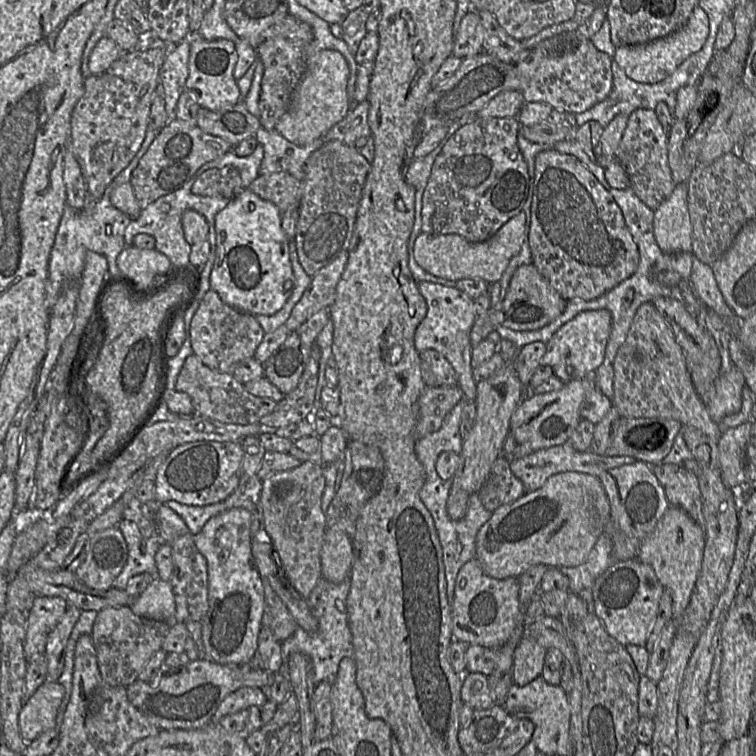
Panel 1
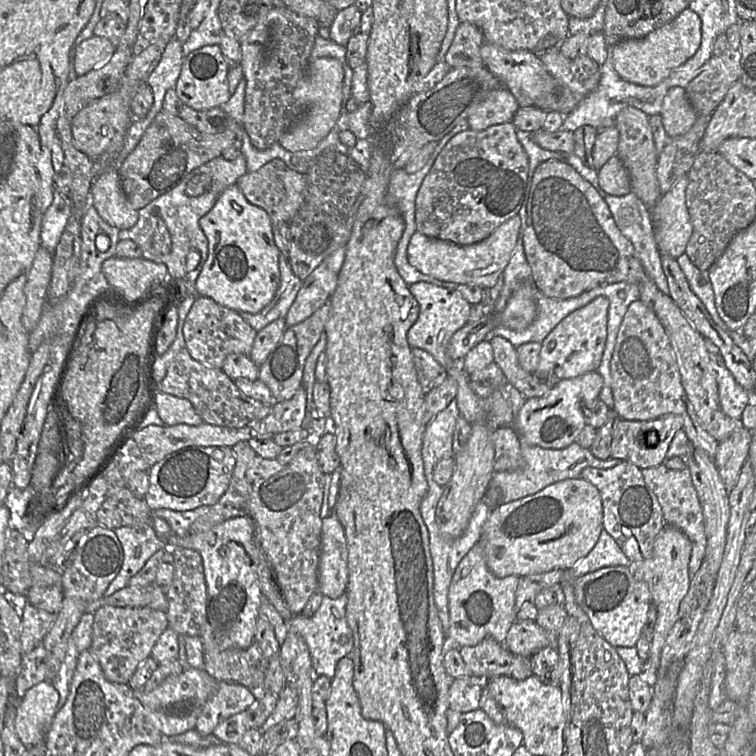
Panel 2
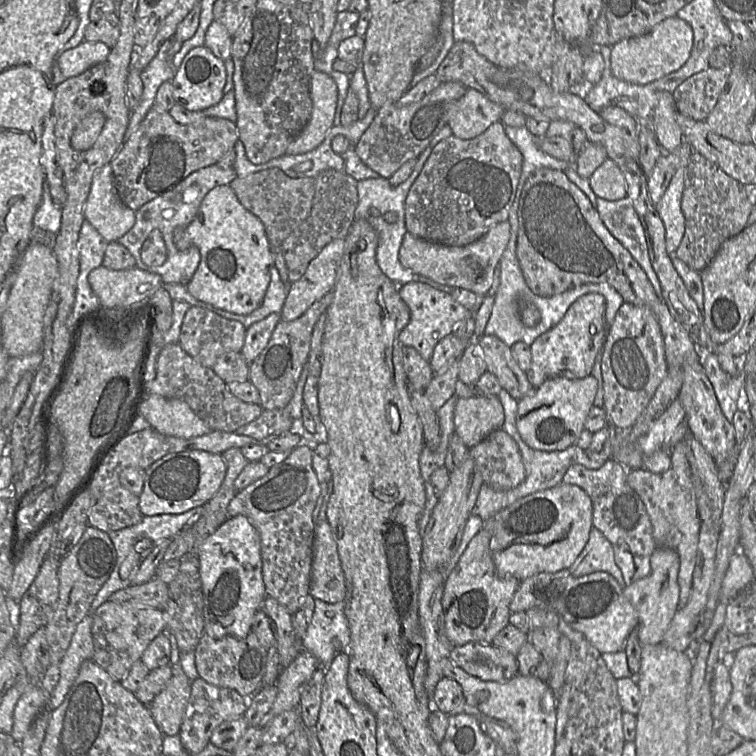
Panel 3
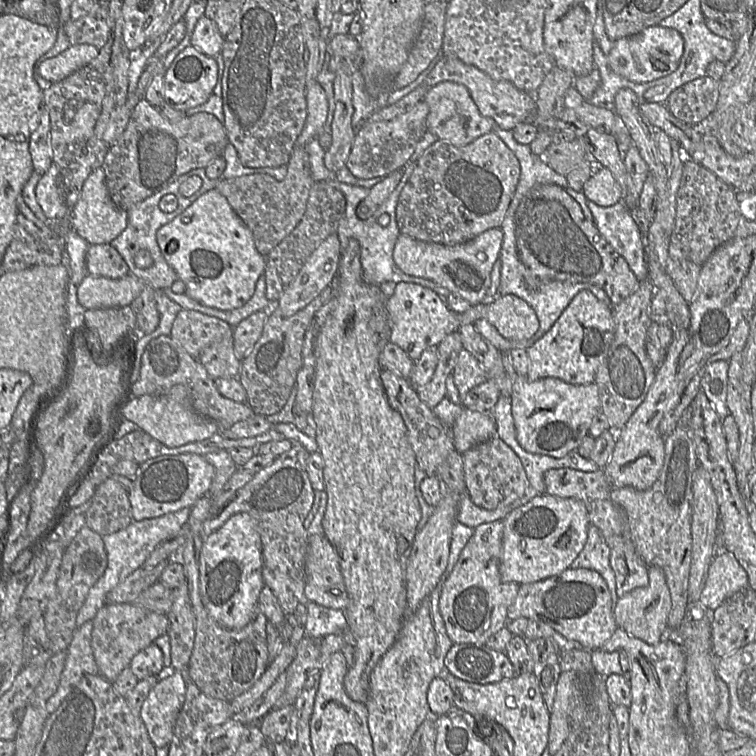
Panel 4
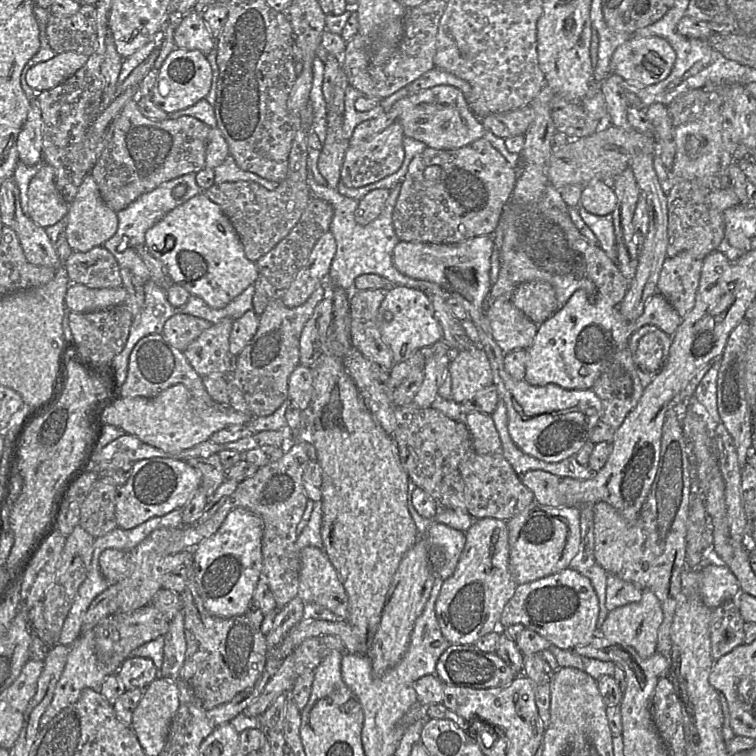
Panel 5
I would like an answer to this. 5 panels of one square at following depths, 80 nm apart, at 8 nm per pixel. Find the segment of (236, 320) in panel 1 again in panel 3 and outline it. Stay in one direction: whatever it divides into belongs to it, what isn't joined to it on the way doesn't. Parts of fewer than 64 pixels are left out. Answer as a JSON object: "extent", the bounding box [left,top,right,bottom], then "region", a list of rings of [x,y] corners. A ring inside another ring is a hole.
{"extent":[179,306,246,368],"region":[[[191,306],[181,325],[179,344],[196,361],[205,367],[212,368],[221,355],[227,352],[241,352],[246,329],[239,321],[225,318],[210,309]]]}

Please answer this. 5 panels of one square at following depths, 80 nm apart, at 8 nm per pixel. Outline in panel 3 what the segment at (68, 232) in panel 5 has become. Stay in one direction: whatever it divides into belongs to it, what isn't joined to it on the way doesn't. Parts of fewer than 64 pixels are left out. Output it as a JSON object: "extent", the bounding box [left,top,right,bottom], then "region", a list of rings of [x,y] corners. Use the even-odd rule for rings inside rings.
{"extent":[84,162,135,243],"region":[[[110,162],[100,168],[92,179],[84,206],[84,218],[99,232],[107,243],[117,241],[135,224],[135,211],[127,207],[118,196]]]}

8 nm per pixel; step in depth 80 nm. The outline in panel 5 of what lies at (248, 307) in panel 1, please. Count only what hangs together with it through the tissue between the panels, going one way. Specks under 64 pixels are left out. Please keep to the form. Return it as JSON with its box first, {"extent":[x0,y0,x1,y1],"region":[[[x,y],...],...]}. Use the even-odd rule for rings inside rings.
{"extent":[145,193,259,308],"region":[[[200,193],[169,211],[147,230],[145,246],[160,261],[173,283],[201,298],[212,308],[223,308],[254,284],[259,272],[249,260],[229,218],[220,206]]]}

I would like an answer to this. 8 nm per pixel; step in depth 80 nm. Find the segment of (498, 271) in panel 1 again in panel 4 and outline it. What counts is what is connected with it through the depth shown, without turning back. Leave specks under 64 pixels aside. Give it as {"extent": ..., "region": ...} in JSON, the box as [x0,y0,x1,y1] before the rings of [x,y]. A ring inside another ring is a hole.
{"extent":[393,227,503,306],"region":[[[500,227],[489,229],[457,245],[426,243],[400,234],[394,247],[393,260],[405,274],[429,279],[475,306],[487,297],[491,270],[500,256],[502,242],[503,232]]]}

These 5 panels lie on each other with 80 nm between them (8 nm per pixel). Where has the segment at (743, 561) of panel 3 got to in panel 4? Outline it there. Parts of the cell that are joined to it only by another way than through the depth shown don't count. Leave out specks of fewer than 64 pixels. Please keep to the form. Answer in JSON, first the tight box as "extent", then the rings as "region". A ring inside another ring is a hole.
{"extent":[698,547,748,616],"region":[[[718,547],[698,604],[712,616],[715,609],[726,599],[746,587],[748,587],[748,575],[745,569],[731,552]]]}

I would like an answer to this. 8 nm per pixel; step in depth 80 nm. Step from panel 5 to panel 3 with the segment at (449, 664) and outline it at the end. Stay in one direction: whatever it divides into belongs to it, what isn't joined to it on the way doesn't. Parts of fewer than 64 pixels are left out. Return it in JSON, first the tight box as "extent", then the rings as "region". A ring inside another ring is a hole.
{"extent":[449,642,518,682],"region":[[[478,642],[454,646],[449,659],[483,681],[505,682],[518,673],[516,657],[492,644]]]}

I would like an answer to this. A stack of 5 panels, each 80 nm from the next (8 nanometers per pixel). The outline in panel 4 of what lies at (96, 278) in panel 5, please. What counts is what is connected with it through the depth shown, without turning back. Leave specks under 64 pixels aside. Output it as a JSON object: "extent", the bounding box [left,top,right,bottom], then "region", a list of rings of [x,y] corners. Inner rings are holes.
{"extent":[85,244,129,279],"region":[[[110,244],[91,245],[85,256],[88,275],[120,279],[129,274],[121,254]]]}

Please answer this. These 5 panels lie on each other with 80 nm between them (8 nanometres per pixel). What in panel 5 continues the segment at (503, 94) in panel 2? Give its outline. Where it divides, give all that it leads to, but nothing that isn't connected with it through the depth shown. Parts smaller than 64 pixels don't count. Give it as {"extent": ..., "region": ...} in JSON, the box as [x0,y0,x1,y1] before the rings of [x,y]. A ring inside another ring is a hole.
{"extent":[388,85,487,150],"region":[[[438,85],[397,101],[388,110],[398,121],[406,138],[423,142],[427,147],[450,150],[469,145],[487,132],[480,118],[471,110],[463,92],[454,86]]]}

